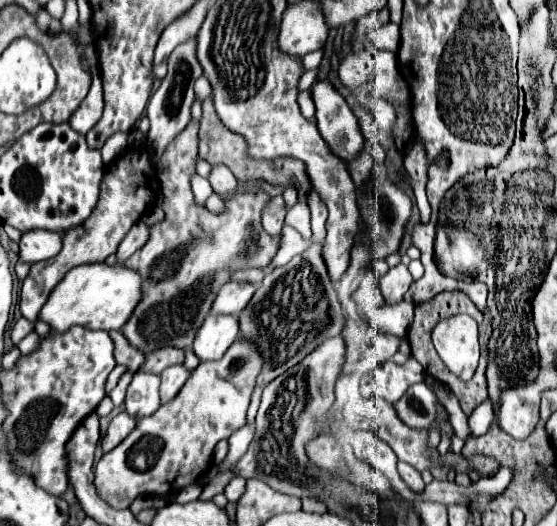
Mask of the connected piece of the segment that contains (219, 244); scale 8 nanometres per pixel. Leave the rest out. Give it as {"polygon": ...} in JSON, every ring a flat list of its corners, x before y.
{"polygon":[[192,119,186,125,186,129,170,141,164,155,160,157,160,165,158,165,160,193,156,203,164,209,166,219,152,225,150,241,124,261,124,267,136,269,142,277,142,299,134,307,134,313,130,315,130,319,124,323,120,331,130,345,134,345,146,355,168,345,170,347,174,345,178,349,190,349,196,331,204,323,204,315,208,315,208,305,212,305,212,295,216,295,216,289,220,289,220,285,224,285,224,281,230,279,232,269,244,269,244,267,264,269,276,255,280,243,278,237,272,237,264,233,264,229,260,229,260,211,264,207,264,201,268,199,268,195,262,191,244,193,244,195,236,193,232,199,226,199,226,211,222,215,214,215,206,207,198,207,194,203,190,178,196,173,198,132,199,123]]}

